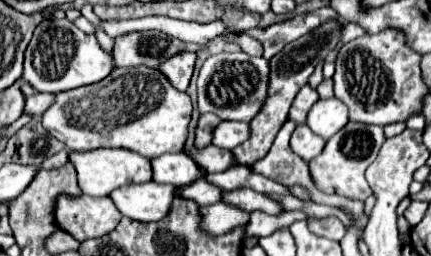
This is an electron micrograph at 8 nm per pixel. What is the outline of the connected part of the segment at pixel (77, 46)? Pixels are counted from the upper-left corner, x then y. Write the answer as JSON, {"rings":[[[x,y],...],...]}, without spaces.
{"rings":[[[43,18],[37,26],[27,50],[25,50],[25,72],[23,80],[37,92],[65,92],[79,86],[101,82],[111,72],[111,56],[101,50],[95,36],[81,32],[67,18]]]}

